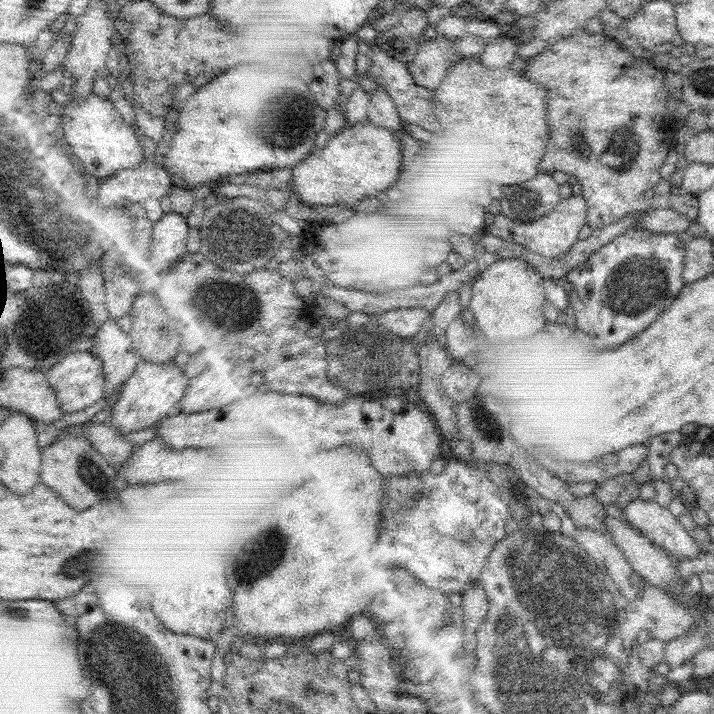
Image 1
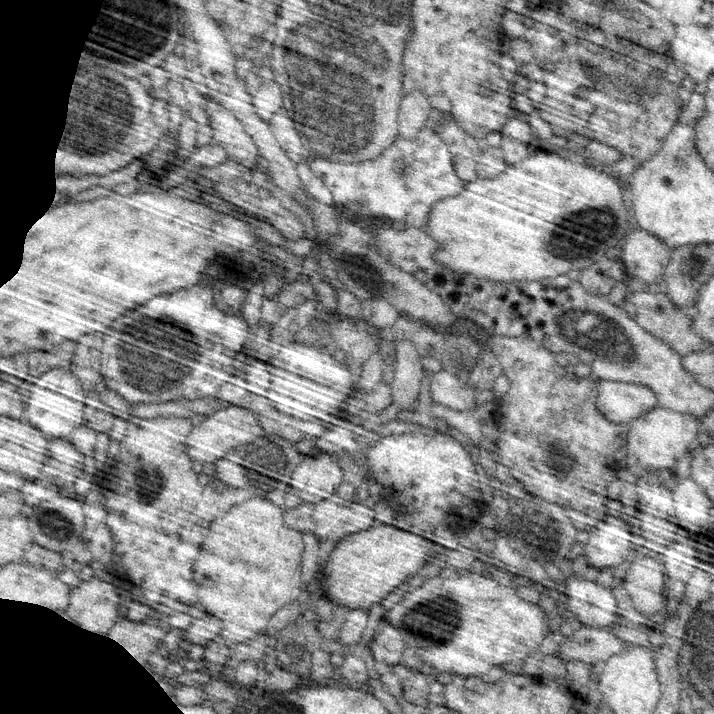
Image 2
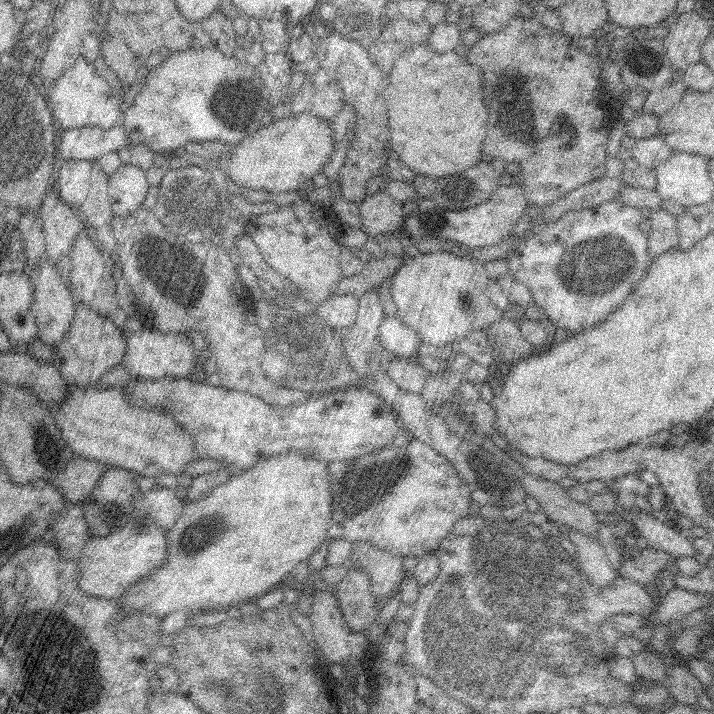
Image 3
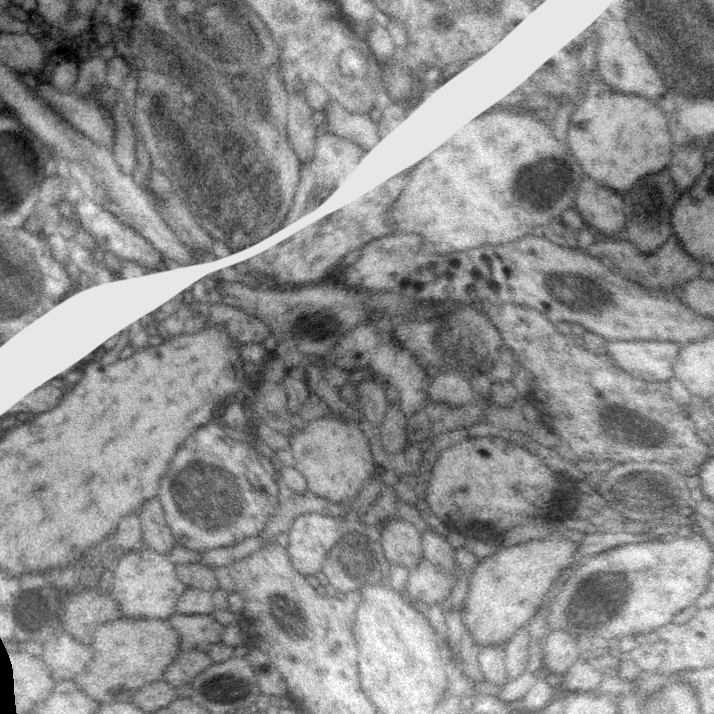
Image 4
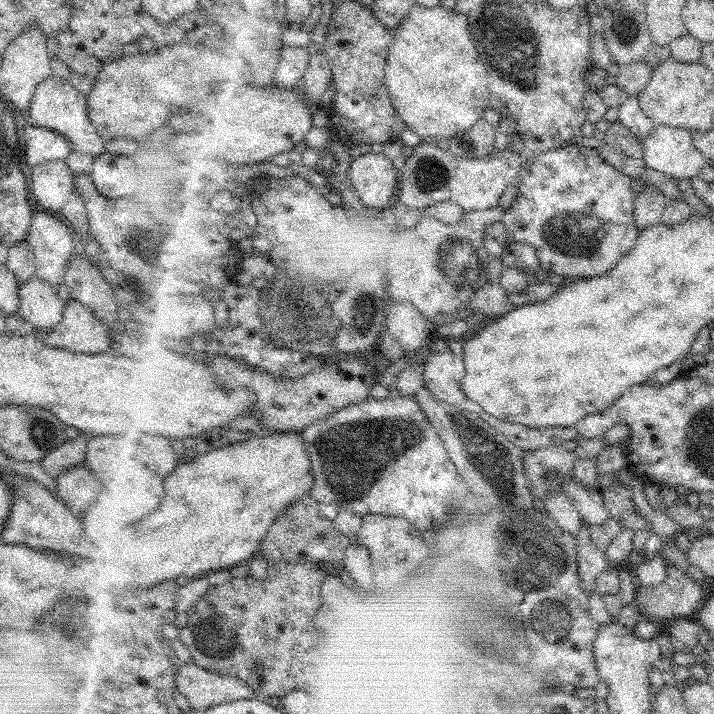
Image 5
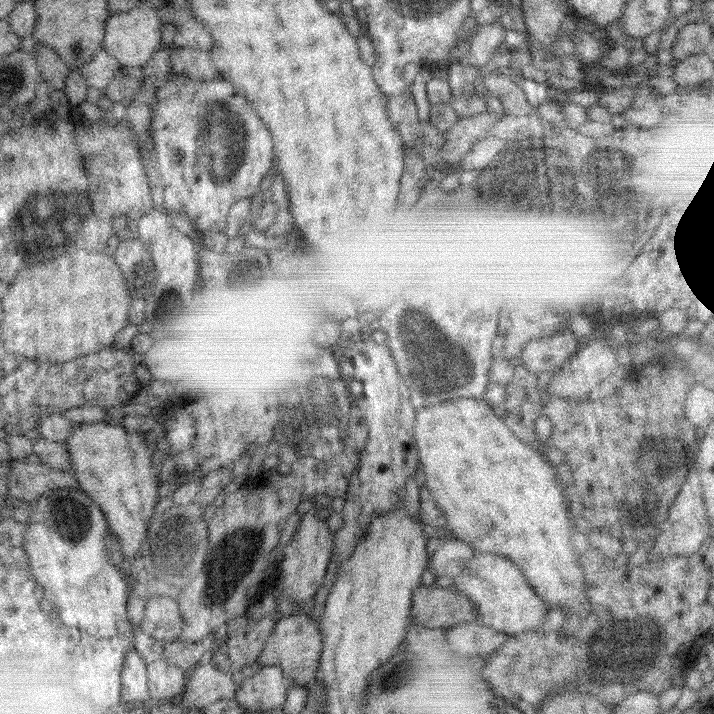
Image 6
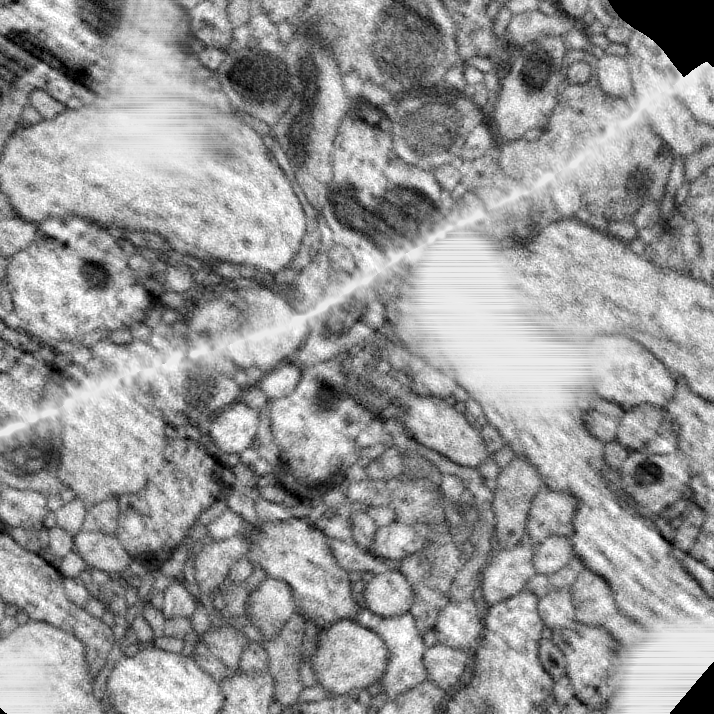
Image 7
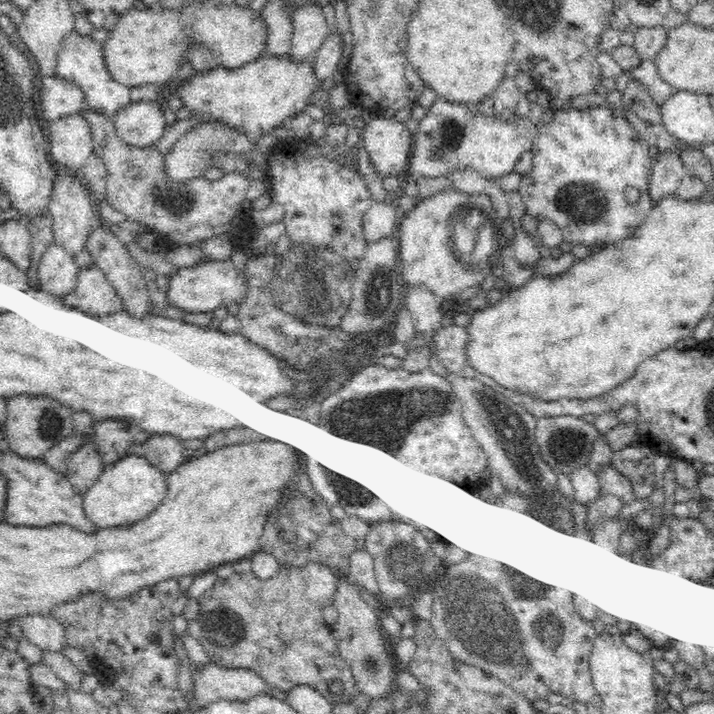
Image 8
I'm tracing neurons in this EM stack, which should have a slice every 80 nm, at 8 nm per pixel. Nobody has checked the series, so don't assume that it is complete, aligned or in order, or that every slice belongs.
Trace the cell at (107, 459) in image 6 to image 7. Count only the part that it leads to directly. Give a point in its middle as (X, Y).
(292, 549)

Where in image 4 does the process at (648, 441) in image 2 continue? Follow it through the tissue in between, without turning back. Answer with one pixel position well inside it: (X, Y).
(705, 370)

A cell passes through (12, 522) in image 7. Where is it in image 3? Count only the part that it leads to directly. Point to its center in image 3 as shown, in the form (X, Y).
(502, 5)

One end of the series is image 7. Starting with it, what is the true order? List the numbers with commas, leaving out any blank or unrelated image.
7, 8, 5, 6, 3, 1, 4, 2

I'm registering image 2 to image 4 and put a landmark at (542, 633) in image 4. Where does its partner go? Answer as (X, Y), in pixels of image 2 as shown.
(388, 616)

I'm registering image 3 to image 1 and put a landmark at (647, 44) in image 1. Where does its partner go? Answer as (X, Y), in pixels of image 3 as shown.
(580, 28)

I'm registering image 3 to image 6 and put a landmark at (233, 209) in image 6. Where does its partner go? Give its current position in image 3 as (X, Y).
(529, 289)

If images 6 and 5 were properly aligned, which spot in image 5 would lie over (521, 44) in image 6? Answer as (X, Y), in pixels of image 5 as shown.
(670, 535)

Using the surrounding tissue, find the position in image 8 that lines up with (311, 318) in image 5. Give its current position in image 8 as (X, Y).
(327, 287)

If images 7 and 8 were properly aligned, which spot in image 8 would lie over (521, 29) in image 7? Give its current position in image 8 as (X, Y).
(412, 691)

